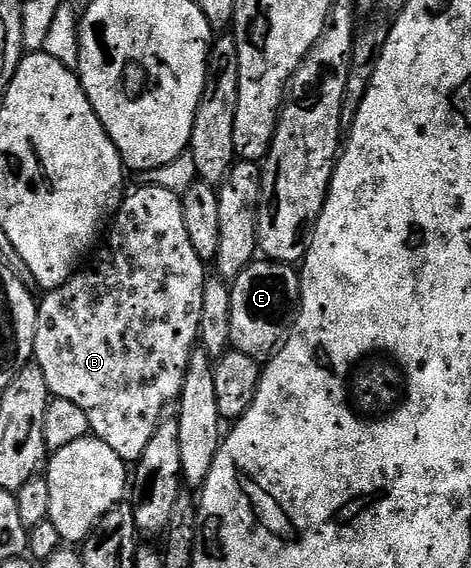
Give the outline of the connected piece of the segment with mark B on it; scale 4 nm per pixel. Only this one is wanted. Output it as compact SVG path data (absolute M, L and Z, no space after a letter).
M151 186L137 187L137 192L129 191L121 199L114 215L111 217L112 229L108 232L108 241L99 249L100 257L83 270L77 271L75 276L68 279L61 288L53 288L43 293L36 309L36 337L34 338L34 363L42 370L42 378L46 378L49 393L57 400L72 402L79 410L86 412L89 418L91 435L97 440L106 442L114 454L118 454L126 462L139 460L146 450L150 438L160 421L162 410L166 402L177 399L183 390L184 375L187 374L189 356L192 355L198 344L200 335L200 316L203 314L203 292L205 261L194 254L194 246L190 246L190 236L186 234L186 224L180 205L181 197L170 190L153 188Z

